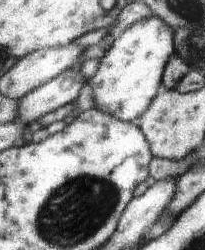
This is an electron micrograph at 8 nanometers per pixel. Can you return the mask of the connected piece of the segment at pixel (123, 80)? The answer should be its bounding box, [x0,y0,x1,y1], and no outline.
[87,16,175,123]

